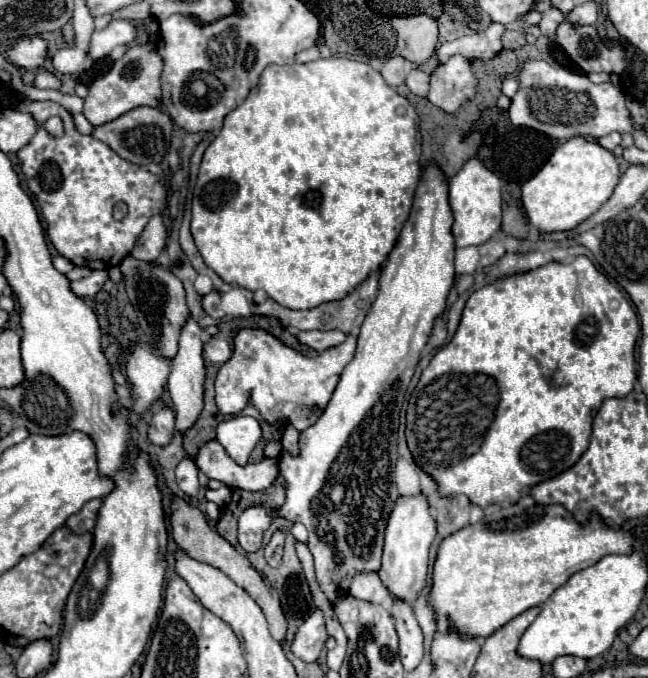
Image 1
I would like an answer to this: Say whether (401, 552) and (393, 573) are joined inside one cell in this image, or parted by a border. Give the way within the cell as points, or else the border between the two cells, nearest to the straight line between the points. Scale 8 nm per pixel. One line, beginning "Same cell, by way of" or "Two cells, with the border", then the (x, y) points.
Same cell, by way of (397, 563)

